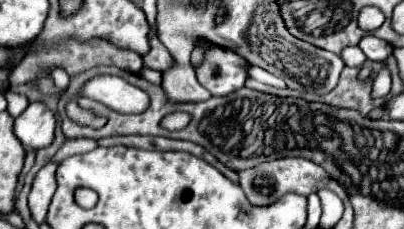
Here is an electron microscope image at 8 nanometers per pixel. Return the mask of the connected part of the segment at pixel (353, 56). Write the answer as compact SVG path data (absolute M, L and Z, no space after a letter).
M347 47L347 49L343 49L341 59L343 59L345 65L349 65L349 67L361 67L361 65L367 61L365 53L363 53L359 47Z

